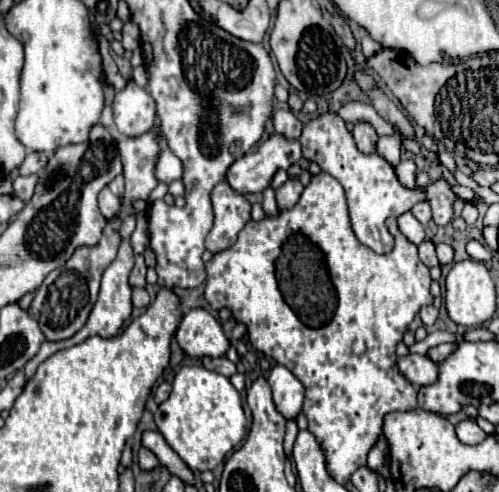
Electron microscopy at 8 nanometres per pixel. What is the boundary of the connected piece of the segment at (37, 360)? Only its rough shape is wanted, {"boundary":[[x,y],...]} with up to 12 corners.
{"boundary":[[123,240],[103,274],[87,324],[45,342],[25,364],[27,380],[51,354],[95,334],[111,338],[131,316],[133,250]]}

